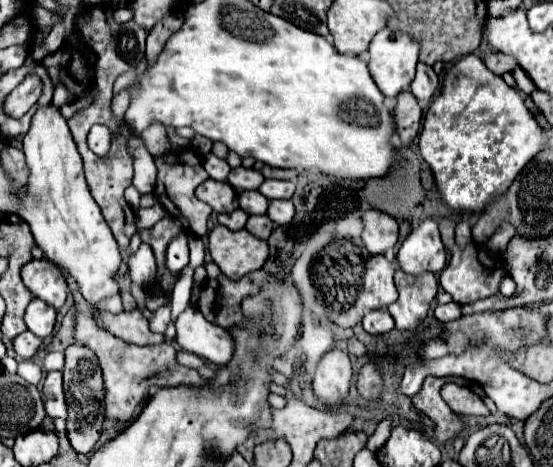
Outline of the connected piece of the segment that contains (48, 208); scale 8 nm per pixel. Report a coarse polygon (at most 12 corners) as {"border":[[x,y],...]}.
{"border":[[57,107],[23,139],[19,217],[95,305],[121,253]]}

